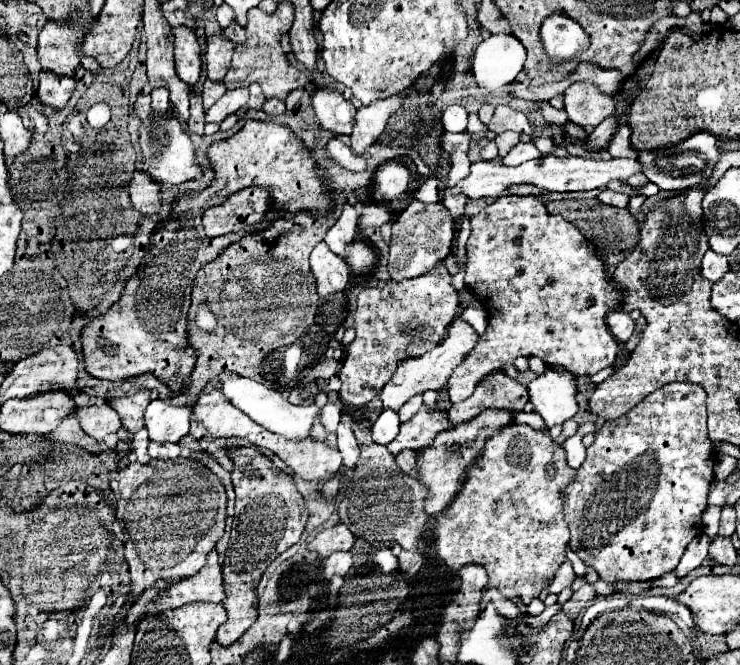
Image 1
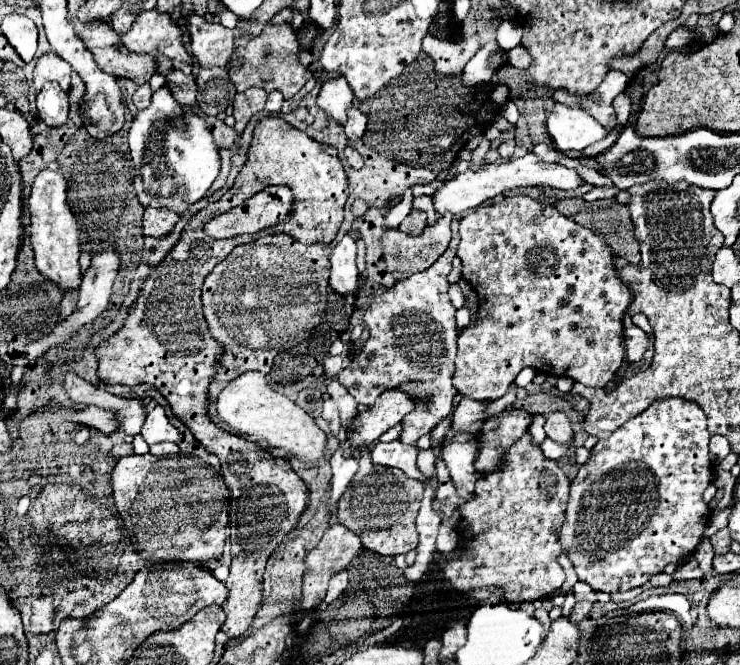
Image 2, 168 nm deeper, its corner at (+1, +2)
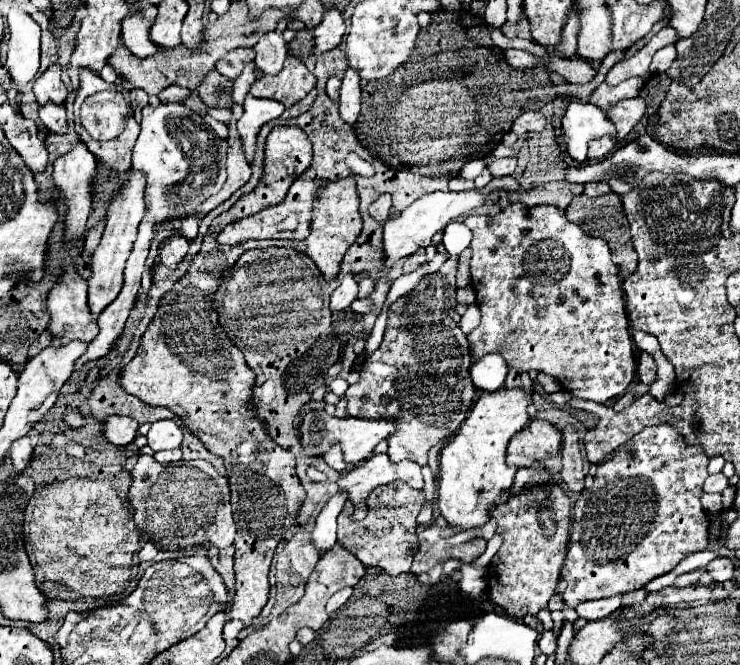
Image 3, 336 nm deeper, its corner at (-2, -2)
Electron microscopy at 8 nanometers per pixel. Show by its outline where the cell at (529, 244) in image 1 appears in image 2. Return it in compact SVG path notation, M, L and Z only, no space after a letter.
M513 196L513 198L505 198L505 200L501 200L497 204L491 204L491 206L475 208L471 214L461 218L459 234L461 234L461 244L459 244L457 256L461 258L461 264L463 264L463 278L473 286L473 290L479 296L477 320L471 326L463 328L459 338L457 338L459 352L457 352L457 358L455 358L455 378L453 378L453 384L455 384L457 392L459 392L459 396L475 398L475 400L495 400L495 398L501 398L509 390L509 386L513 384L515 376L525 366L531 366L531 368L535 368L535 370L539 370L543 374L551 374L551 376L569 376L575 382L581 382L585 386L595 386L595 388L607 386L607 382L613 378L613 374L619 370L619 366L621 366L621 362L625 358L623 314L625 314L627 306L631 304L631 296L629 296L631 292L623 284L623 280L619 278L619 274L617 274L617 270L613 266L613 252L611 252L611 248L599 236L595 236L591 230L579 226L571 218L565 218L555 206L541 204L541 202L537 202L533 198L527 198L527 196Z

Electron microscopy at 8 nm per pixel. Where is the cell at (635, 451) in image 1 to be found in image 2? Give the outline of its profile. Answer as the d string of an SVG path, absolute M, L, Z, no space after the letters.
M663 398L659 402L653 402L643 414L633 416L619 430L615 430L609 438L599 440L591 448L589 460L579 468L575 480L571 482L571 492L569 492L569 500L567 500L567 518L561 528L563 552L571 558L579 580L587 582L593 590L625 592L635 586L643 586L649 580L649 576L661 572L667 564L671 564L671 562L677 564L695 552L697 544L703 538L703 530L707 526L707 520L709 520L709 506L703 500L703 492L711 484L711 476L713 476L713 462L709 460L709 438L711 438L711 434L707 432L707 416L703 414L703 410L697 402L691 402L685 398Z

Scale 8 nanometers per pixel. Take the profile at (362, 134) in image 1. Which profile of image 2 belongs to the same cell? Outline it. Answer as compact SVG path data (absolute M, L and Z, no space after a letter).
M351 106L349 112L347 112L347 116L349 116L347 126L345 126L347 138L349 140L361 140L361 136L367 130L367 116L357 106Z

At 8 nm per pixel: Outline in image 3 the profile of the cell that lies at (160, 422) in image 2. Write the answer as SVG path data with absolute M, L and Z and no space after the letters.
M158 420L152 424L148 432L148 446L154 452L178 448L180 444L182 444L182 430L174 420Z

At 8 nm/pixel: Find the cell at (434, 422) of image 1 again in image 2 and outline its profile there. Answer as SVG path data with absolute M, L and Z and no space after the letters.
M399 438L393 442L377 442L371 450L373 464L401 468L409 478L421 480L423 476L415 466L417 454L419 454L417 444L403 444L403 442L399 442Z

